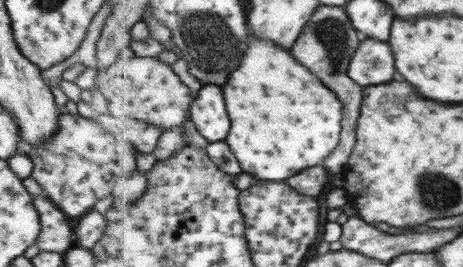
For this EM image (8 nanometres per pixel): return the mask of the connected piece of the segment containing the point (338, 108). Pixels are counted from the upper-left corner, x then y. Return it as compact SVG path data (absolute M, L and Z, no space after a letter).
M253 33L248 36L247 46L243 64L235 70L235 74L231 74L231 82L223 88L227 94L227 110L233 120L227 144L237 154L244 172L255 174L259 183L285 180L305 168L319 166L341 140L343 104L337 94L329 90L313 72L309 72L309 68L299 64L289 50L283 50L271 40L261 40Z

